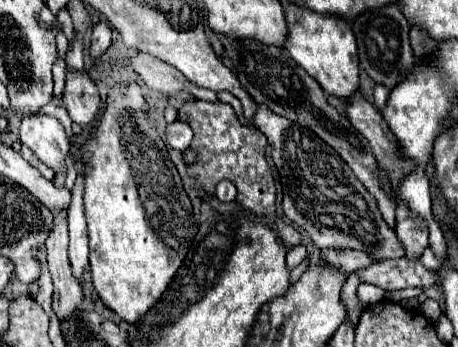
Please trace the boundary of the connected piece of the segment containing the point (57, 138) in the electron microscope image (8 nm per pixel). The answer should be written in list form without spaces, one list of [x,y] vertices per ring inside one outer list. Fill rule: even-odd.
[[[31,115],[21,119],[19,141],[27,145],[53,171],[67,169],[65,157],[69,151],[69,137],[63,125],[51,115]]]

